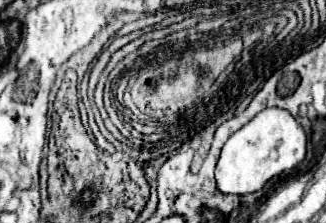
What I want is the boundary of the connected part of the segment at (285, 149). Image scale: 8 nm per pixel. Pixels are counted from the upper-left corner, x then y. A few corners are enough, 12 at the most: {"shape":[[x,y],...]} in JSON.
{"shape":[[265,109],[235,131],[215,167],[217,191],[247,195],[301,165],[307,135]]}

